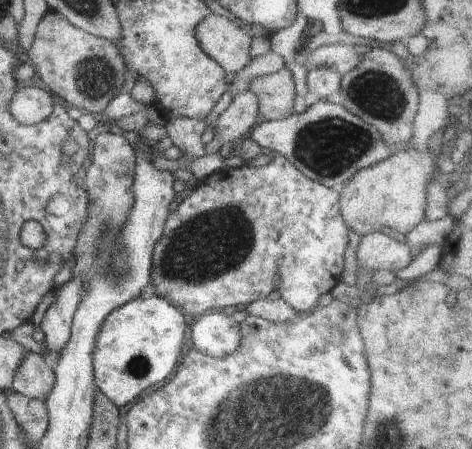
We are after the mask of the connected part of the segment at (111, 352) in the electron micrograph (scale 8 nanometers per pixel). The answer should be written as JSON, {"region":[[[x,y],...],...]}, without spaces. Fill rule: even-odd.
{"region":[[[148,291],[108,313],[93,350],[95,386],[118,408],[132,404],[140,392],[164,382],[177,368],[186,334],[183,314],[165,298]]]}

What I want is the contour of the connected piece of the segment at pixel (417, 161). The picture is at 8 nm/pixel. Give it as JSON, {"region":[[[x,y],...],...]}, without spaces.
{"region":[[[405,145],[383,161],[359,170],[352,180],[345,182],[339,190],[339,211],[349,230],[363,237],[382,232],[386,227],[407,235],[425,218],[426,183],[437,176],[433,170],[439,166],[439,162],[434,162],[434,156],[432,150],[414,150]]]}

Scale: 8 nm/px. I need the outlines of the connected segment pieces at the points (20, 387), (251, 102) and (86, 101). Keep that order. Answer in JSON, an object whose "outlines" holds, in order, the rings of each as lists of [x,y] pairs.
{"outlines":[[[[28,351],[15,370],[11,391],[44,401],[52,390],[54,381],[55,374],[51,362],[43,355]]],[[[250,90],[240,92],[231,100],[230,105],[216,119],[214,138],[220,144],[230,144],[249,135],[258,118],[258,97]]],[[[48,10],[40,20],[27,54],[31,66],[57,100],[97,117],[120,93],[128,72],[112,41],[76,28],[65,16],[52,10]]]]}

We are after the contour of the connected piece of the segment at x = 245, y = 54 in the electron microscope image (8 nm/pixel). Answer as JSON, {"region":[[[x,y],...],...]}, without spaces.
{"region":[[[208,13],[195,28],[195,37],[200,48],[215,60],[226,74],[236,74],[252,60],[249,54],[252,38],[248,35],[248,31],[223,15]]]}

